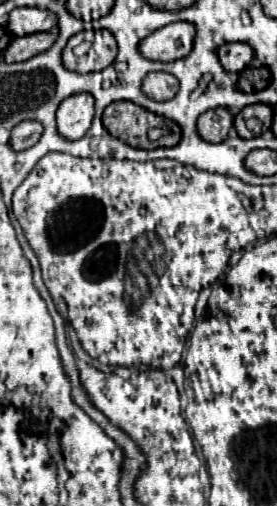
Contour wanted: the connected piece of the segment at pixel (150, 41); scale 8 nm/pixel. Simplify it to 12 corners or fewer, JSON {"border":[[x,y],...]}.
{"border":[[175,22],[147,36],[139,50],[149,60],[189,56],[195,26]]}

